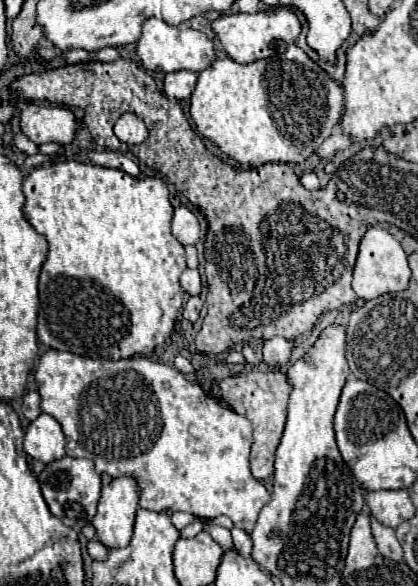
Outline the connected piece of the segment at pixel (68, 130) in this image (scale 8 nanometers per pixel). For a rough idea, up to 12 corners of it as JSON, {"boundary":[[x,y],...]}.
{"boundary":[[28,104],[22,132],[34,144],[72,144],[78,120],[64,106]]}

